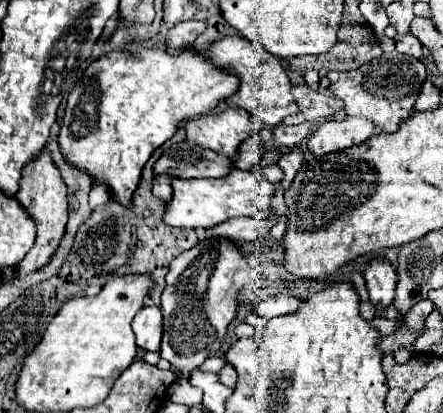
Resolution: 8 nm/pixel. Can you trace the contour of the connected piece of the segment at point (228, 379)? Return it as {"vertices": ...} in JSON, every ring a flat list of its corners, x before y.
{"vertices":[[226,363,218,375,220,375,220,381,222,381,224,385,228,385,228,387,232,387,232,389,236,387,238,373,236,373,236,369,234,369,234,367,230,367,230,363]]}

